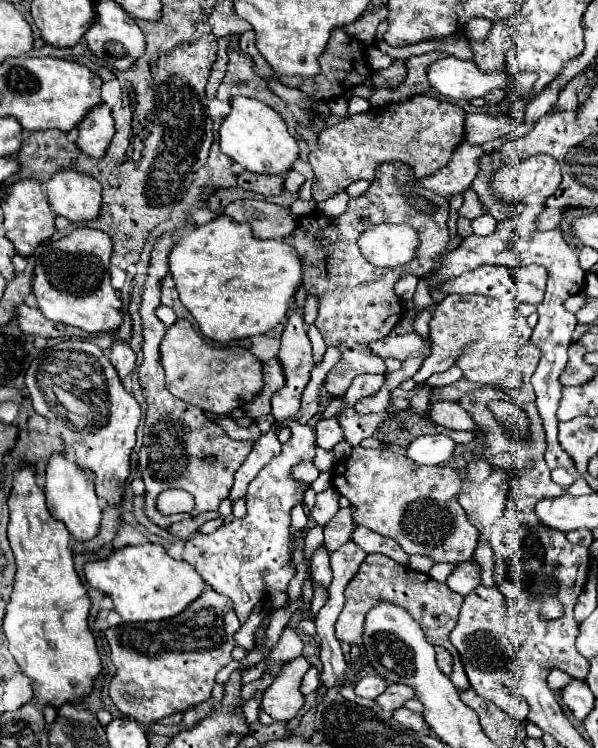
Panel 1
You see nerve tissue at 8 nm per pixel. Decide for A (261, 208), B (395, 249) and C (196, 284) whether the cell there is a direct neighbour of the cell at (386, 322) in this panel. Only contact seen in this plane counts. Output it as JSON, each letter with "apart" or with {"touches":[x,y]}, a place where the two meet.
{"A":{"touches":[292,230]},"B":{"touches":[380,224]},"C":{"touches":[300,256]}}

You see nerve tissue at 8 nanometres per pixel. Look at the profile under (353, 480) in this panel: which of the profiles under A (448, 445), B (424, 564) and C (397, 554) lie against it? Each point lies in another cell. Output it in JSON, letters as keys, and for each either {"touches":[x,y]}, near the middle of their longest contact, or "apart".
{"A":{"touches":[423,464]},"B":{"touches":[424,556]},"C":{"touches":[385,536]}}

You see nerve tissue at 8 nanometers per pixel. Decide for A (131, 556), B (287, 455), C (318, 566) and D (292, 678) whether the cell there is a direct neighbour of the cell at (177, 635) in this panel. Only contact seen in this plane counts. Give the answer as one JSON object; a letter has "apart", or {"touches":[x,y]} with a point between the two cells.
{"A":{"touches":[170,617]},"B":{"touches":[230,600]},"C":"apart","D":"apart"}

